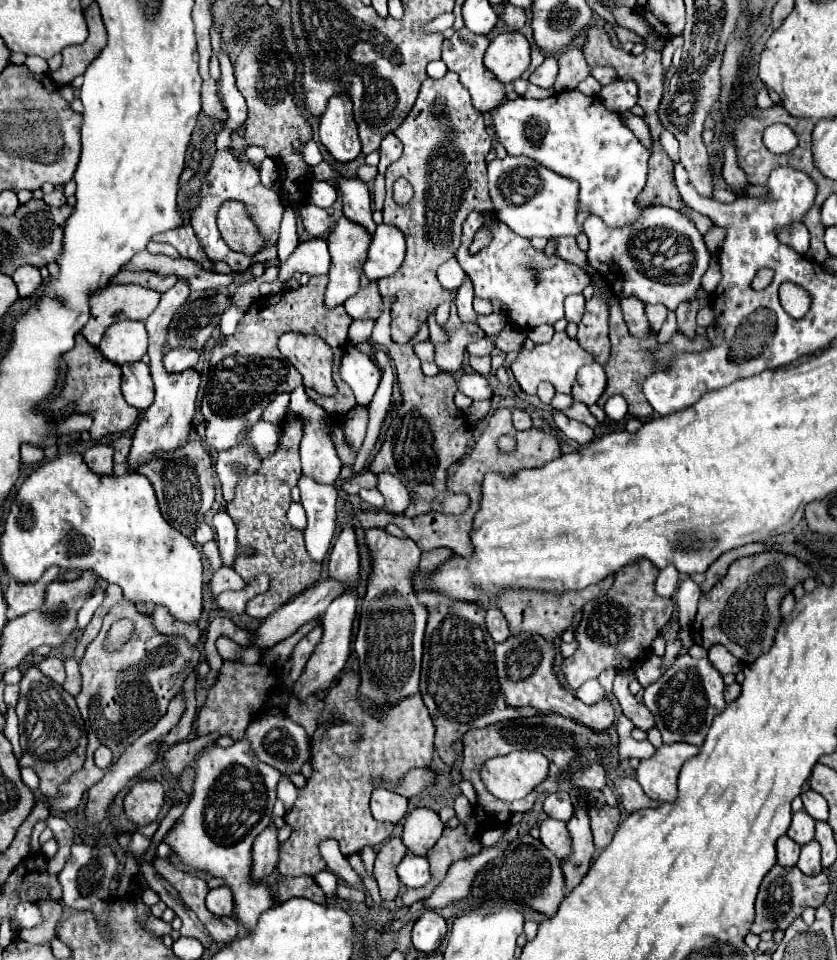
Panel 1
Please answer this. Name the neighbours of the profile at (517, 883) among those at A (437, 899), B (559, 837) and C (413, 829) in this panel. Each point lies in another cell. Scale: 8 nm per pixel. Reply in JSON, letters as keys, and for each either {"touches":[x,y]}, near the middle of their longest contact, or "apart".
{"A":{"touches":[483,867]},"B":{"touches":[550,850]},"C":"apart"}

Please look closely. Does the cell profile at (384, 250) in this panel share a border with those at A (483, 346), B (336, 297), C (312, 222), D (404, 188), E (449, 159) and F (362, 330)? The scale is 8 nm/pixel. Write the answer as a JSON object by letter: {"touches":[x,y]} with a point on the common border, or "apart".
{"A":"apart","B":{"touches":[366,252]},"C":"apart","D":"apart","E":{"touches":[404,252]},"F":"apart"}

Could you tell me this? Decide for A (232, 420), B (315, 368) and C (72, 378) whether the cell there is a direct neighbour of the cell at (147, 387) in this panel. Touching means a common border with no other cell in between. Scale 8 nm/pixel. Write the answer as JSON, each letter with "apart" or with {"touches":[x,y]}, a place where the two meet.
{"A":"apart","B":"apart","C":{"touches":[123,395]}}

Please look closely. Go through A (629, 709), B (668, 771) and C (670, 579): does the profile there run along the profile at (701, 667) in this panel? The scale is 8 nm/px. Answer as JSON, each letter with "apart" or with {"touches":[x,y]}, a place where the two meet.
{"A":{"touches":[650,711]},"B":{"touches":[683,742]},"C":"apart"}

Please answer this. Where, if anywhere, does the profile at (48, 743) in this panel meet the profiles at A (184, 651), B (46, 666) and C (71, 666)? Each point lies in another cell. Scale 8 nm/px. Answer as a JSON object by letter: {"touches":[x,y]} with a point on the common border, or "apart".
{"A":{"touches":[85,749]},"B":{"touches":[47,676]},"C":{"touches":[67,691]}}

